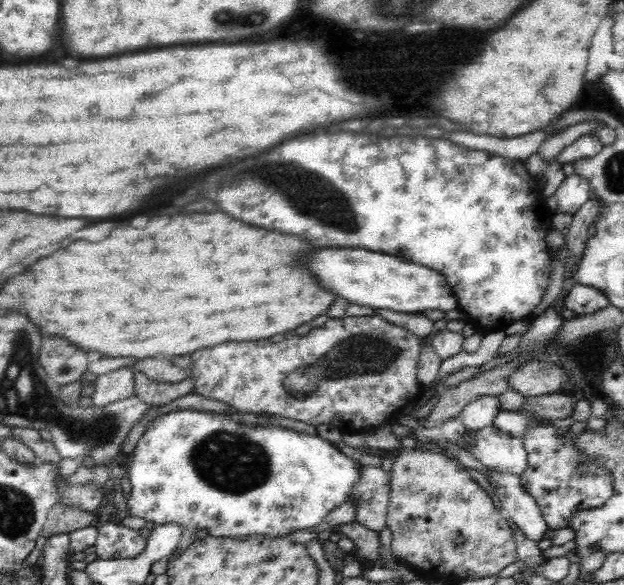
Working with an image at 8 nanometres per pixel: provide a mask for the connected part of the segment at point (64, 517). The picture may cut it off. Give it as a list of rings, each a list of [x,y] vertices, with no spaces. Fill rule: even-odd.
[[[59,502],[48,512],[42,528],[42,535],[48,539],[53,535],[67,534],[93,526],[93,520],[95,520],[93,513],[75,509]]]

